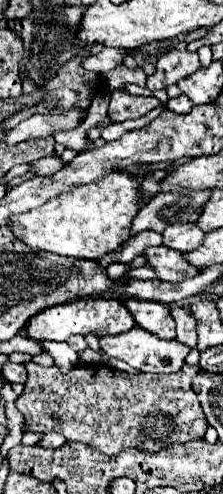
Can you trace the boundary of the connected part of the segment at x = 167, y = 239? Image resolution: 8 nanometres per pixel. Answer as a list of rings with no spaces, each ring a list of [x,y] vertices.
[[[171,224],[163,232],[163,244],[179,252],[191,252],[193,248],[201,246],[203,238],[205,232],[201,232],[197,224]]]

